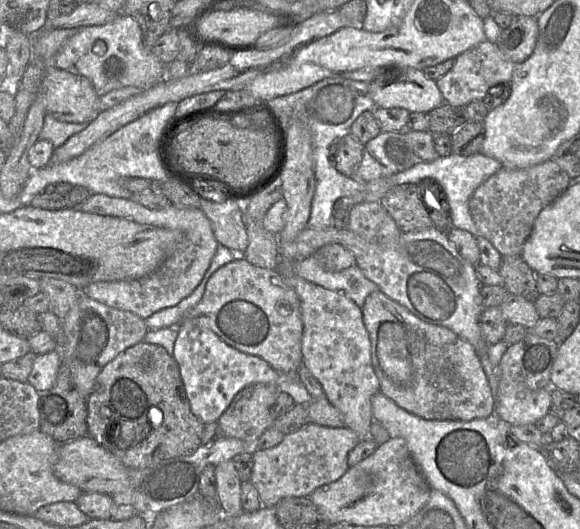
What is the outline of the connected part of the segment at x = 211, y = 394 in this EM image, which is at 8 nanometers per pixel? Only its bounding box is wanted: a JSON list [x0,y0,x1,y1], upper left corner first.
[173,320,280,424]

